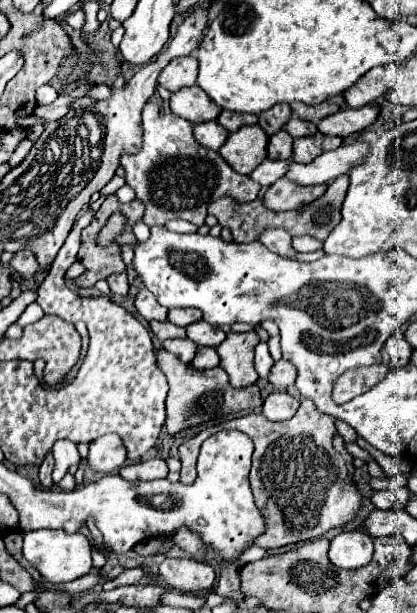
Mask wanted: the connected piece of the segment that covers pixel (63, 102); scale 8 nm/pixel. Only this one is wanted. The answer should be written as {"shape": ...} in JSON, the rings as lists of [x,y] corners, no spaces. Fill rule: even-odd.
{"shape":[[[81,84],[77,86],[75,90],[71,90],[69,94],[61,94],[53,104],[49,106],[37,106],[33,116],[45,120],[45,122],[55,122],[59,118],[63,118],[67,112],[69,112],[69,104],[75,100],[75,98],[81,98],[81,96],[87,96],[91,84]]]}

